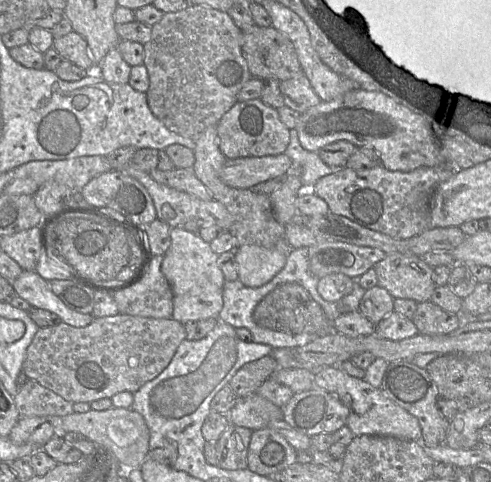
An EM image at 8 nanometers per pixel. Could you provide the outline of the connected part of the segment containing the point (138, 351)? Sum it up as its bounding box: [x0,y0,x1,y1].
[22,313,185,403]

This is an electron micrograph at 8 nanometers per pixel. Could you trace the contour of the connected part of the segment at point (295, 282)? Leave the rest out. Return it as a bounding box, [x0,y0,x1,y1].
[218,248,341,349]

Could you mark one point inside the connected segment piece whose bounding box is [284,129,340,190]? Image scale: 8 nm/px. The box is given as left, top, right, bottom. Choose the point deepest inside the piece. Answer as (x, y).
(312, 168)

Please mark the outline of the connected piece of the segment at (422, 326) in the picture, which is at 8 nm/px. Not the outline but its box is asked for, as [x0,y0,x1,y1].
[411,302,461,335]

